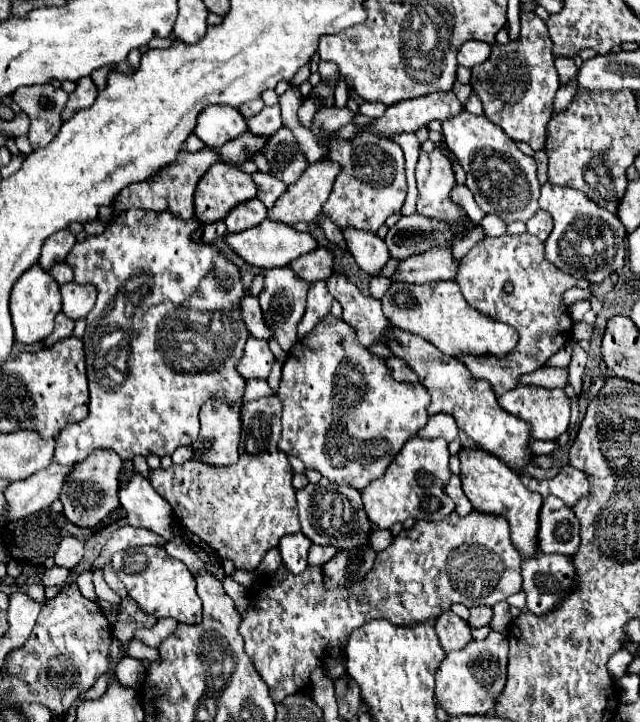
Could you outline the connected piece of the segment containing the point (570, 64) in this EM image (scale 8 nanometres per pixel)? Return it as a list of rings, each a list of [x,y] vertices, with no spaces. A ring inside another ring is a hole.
[[[557,58],[555,60],[555,68],[557,68],[557,74],[559,74],[561,86],[571,82],[577,76],[577,72],[579,72],[579,68],[575,66],[575,62],[571,58]]]

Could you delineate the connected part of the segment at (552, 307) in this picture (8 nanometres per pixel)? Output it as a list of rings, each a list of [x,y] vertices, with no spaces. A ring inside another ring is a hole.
[[[503,234],[499,238],[485,238],[477,246],[473,246],[459,264],[457,284],[461,286],[461,292],[465,300],[477,308],[479,312],[487,314],[493,320],[501,320],[509,326],[513,326],[519,332],[519,344],[515,352],[511,352],[505,358],[485,356],[459,356],[459,360],[465,362],[469,372],[477,380],[487,380],[495,394],[501,396],[509,388],[517,386],[517,380],[521,374],[533,372],[571,340],[573,322],[569,316],[569,310],[565,308],[561,296],[571,286],[587,288],[587,280],[577,280],[567,272],[561,272],[553,264],[549,264],[543,256],[543,242],[537,236],[531,234]],[[505,282],[513,284],[513,292],[507,294],[503,290]]]

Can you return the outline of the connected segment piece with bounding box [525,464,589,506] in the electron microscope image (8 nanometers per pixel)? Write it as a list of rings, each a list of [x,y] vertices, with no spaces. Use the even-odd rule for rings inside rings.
[[[571,464],[561,466],[561,472],[551,480],[535,480],[535,478],[531,478],[531,480],[525,482],[525,486],[531,492],[541,494],[543,498],[553,494],[553,496],[561,498],[567,506],[575,506],[583,496],[589,496],[587,474],[577,470],[577,468],[571,468]]]

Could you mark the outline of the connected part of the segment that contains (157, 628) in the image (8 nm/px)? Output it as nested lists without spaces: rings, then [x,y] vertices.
[[[161,618],[157,624],[151,628],[151,630],[137,630],[135,636],[145,642],[147,646],[153,646],[157,648],[173,630],[177,628],[177,622],[173,618]]]

